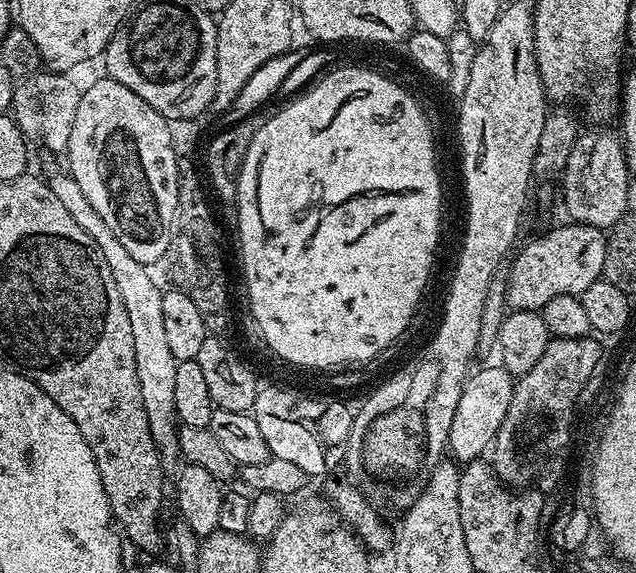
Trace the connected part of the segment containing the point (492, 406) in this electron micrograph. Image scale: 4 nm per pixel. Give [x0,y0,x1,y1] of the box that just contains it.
[446,364,513,463]

